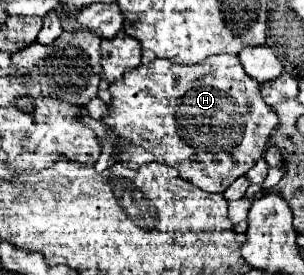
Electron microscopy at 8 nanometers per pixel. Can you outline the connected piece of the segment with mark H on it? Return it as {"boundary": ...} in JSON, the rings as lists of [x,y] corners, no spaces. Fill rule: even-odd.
{"boundary":[[[235,54],[212,55],[196,64],[175,64],[155,58],[149,64],[127,70],[109,86],[109,92],[111,104],[101,122],[117,136],[115,146],[121,146],[121,164],[139,168],[141,164],[161,162],[177,168],[181,178],[205,192],[223,194],[239,176],[245,176],[267,150],[269,136],[277,126],[277,114],[263,102],[259,82],[245,74]]]}

